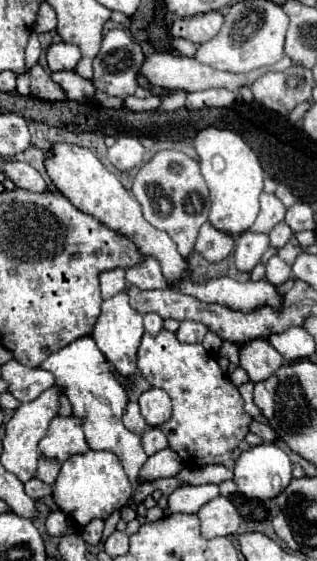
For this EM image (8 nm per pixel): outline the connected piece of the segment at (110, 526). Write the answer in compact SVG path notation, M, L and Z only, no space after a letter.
M115 510L109 518L105 520L105 526L103 530L102 540L104 543L110 534L116 530L116 525L120 520L120 510Z

